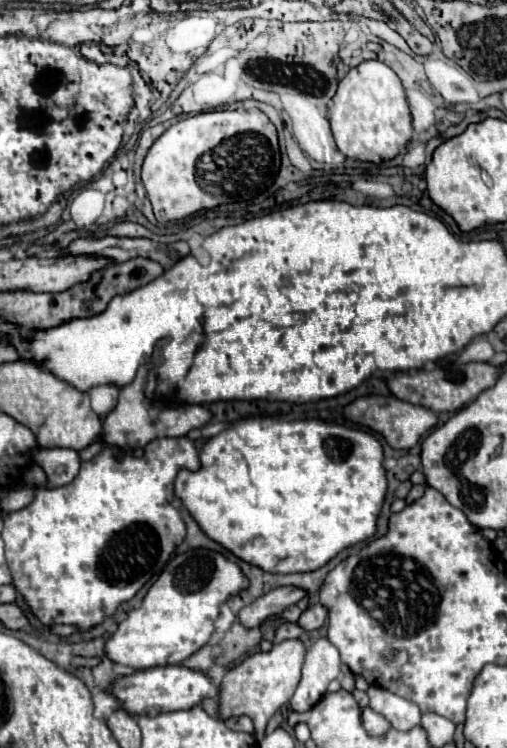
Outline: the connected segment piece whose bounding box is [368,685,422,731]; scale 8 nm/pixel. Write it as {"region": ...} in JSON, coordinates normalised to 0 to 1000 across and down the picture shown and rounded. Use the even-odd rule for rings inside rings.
{"region":[[[730,918],[726,921],[730,945],[765,961],[765,967],[785,977],[809,977],[813,972],[828,969],[828,948],[813,937],[801,937],[753,918]]]}

